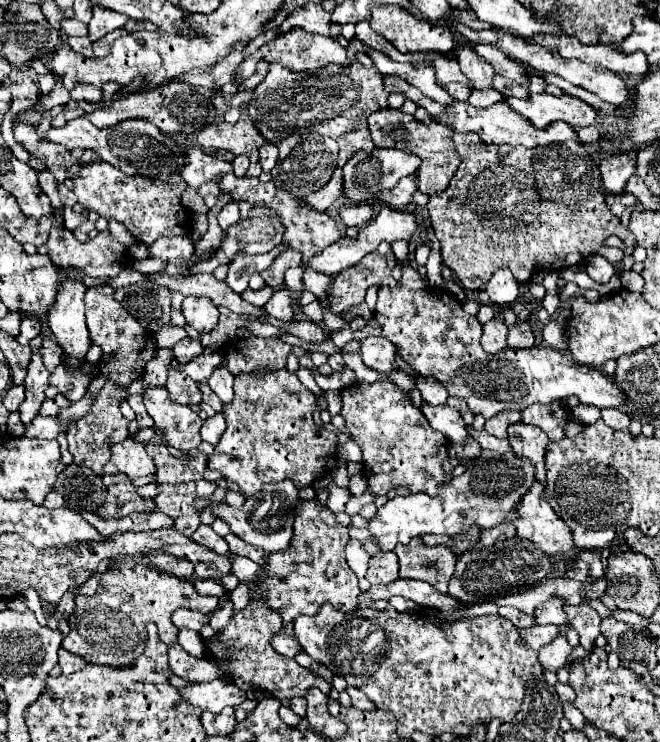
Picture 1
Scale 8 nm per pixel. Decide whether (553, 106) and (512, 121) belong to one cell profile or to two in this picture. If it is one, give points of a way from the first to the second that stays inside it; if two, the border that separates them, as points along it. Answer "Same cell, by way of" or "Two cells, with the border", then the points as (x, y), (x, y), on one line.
Two cells, with the border (506, 103), (509, 104), (511, 109), (526, 117), (530, 124), (538, 128), (545, 128), (555, 121), (565, 122)

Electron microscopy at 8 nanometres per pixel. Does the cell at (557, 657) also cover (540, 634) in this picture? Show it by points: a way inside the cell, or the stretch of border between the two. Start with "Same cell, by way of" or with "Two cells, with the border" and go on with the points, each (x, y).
Two cells, with the border (538, 652), (543, 647), (545, 647), (545, 645), (549, 645), (551, 641), (554, 641), (560, 634)

